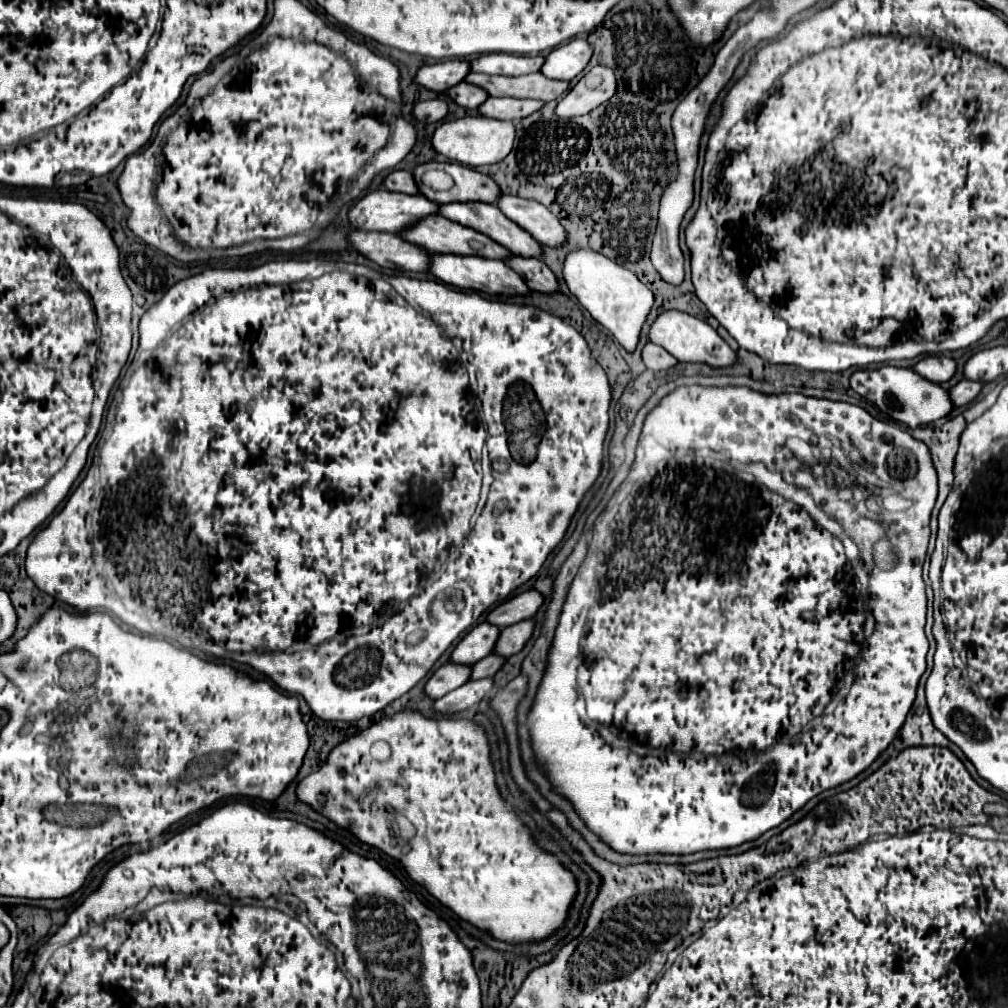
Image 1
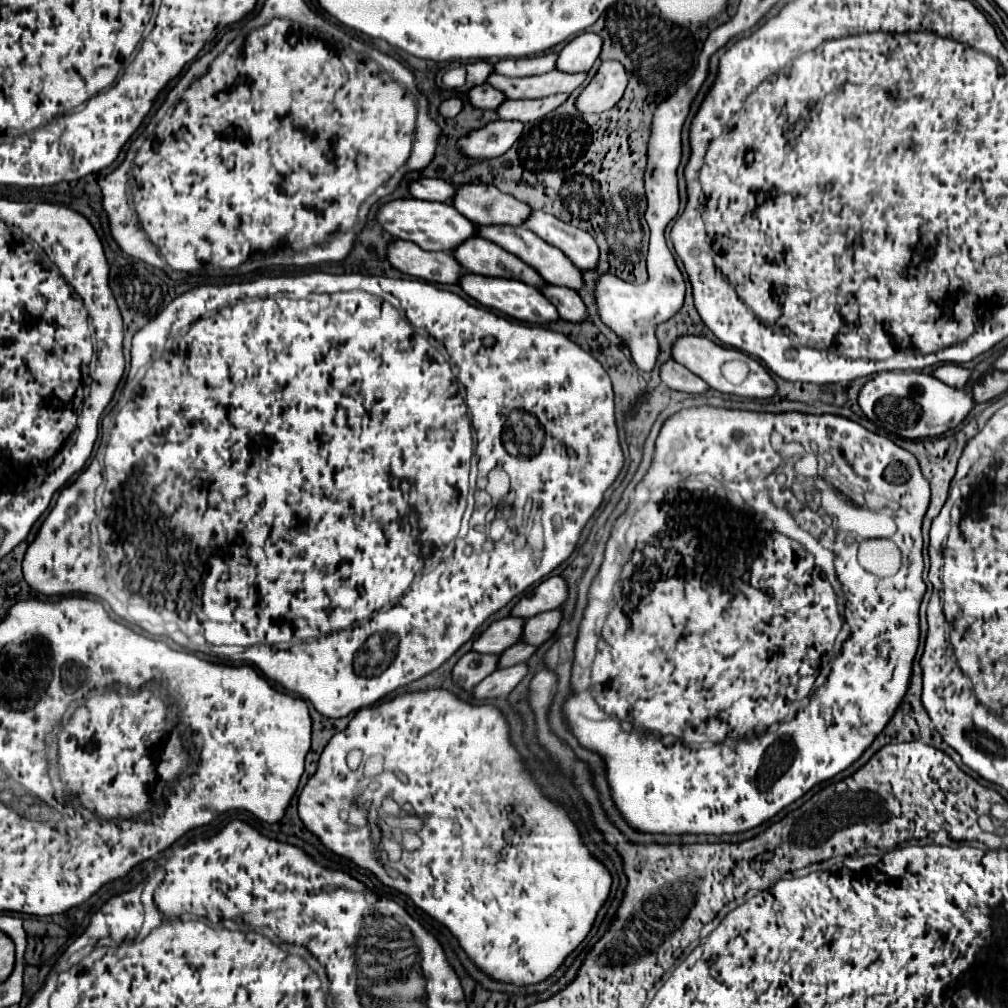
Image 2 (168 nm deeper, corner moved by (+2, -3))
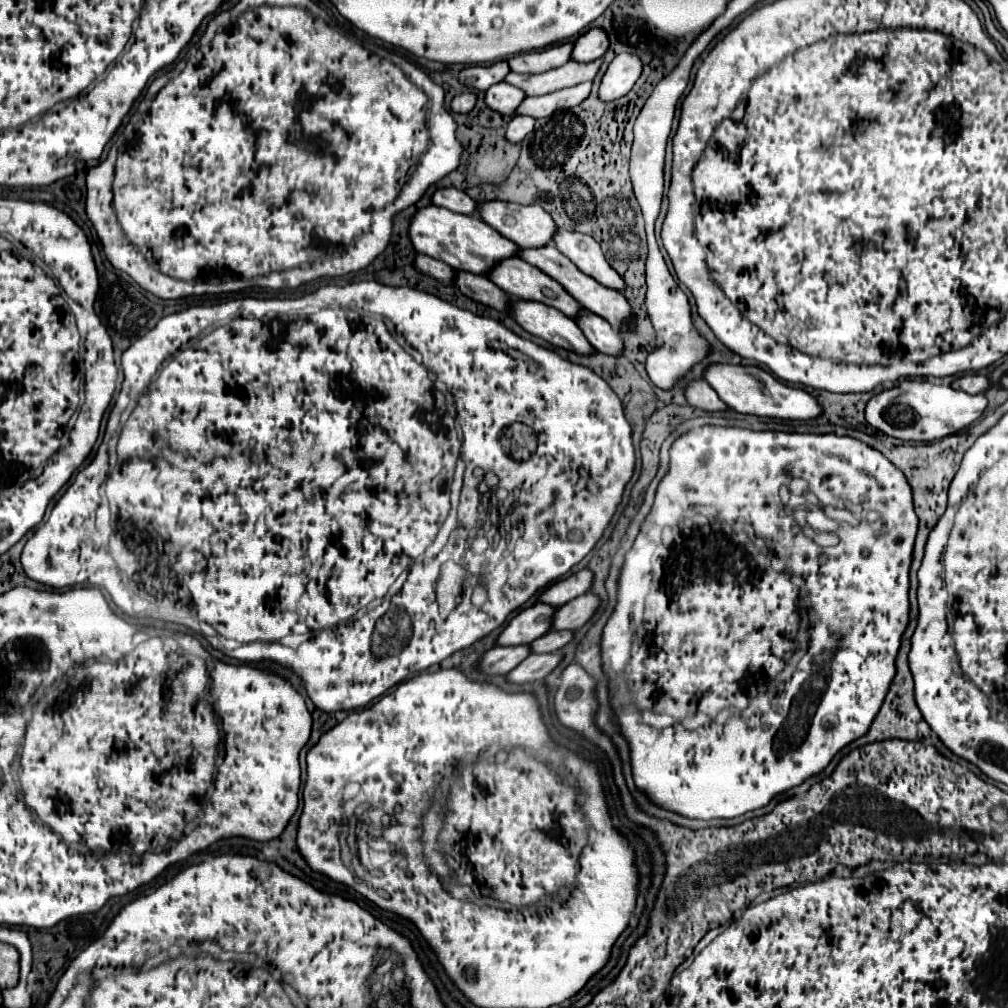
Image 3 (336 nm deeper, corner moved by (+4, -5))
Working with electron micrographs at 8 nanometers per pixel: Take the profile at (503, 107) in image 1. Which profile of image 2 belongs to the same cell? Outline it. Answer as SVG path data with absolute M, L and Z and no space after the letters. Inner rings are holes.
M553 94L553 96L545 96L545 98L537 98L537 100L505 100L497 108L497 114L501 120L531 122L531 120L547 116L557 106L561 106L567 98L569 98L569 94Z

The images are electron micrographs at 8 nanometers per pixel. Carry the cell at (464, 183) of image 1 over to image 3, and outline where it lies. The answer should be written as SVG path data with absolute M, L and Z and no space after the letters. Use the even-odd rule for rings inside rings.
M489 200L479 204L477 216L521 248L539 248L541 244L549 244L557 228L553 218L537 204L521 206L513 202Z

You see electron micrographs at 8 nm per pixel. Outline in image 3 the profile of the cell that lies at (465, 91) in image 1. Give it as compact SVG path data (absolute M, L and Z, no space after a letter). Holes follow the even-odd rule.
M505 82L493 84L485 92L485 104L491 110L497 110L497 112L507 114L507 116L513 114L513 110L517 108L517 104L521 104L523 98L525 98L525 94L519 88L513 88L511 84L505 84Z

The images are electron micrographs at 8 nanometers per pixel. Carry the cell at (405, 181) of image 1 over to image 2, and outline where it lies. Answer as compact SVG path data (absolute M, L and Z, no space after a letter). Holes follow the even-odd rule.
M421 178L419 182L411 182L409 186L411 196L419 200L433 200L433 202L449 202L455 196L455 186L447 180L437 180L437 178Z

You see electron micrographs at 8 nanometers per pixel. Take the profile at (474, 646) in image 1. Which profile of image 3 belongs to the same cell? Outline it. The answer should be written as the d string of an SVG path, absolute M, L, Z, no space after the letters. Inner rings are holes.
M535 604L531 608L521 610L515 614L509 624L503 628L503 632L497 638L497 646L521 646L529 644L531 640L545 634L551 626L551 616L555 608L545 604Z

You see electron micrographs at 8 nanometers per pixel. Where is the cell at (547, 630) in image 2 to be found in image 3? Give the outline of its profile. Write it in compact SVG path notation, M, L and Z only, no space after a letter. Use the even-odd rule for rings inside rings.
M591 592L559 606L551 618L551 630L577 630L581 628L599 606L599 598Z

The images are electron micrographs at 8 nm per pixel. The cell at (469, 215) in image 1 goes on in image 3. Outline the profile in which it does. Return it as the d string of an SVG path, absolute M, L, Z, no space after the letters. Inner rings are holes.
M545 244L541 248L519 248L519 258L529 262L531 266L537 266L539 270L543 270L547 276L551 276L553 280L557 280L559 284L563 284L565 292L569 292L579 304L583 304L585 308L589 308L591 312L599 314L601 318L607 318L611 326L615 328L623 328L629 324L629 304L625 300L625 296L621 296L621 292L617 290L609 290L605 286L601 286L599 282L595 282L591 276L583 274L567 256L563 256L553 244Z

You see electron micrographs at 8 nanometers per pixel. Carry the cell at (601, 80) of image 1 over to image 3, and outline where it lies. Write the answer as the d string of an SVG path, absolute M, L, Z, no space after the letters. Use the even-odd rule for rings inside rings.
M629 54L615 56L601 78L599 100L601 102L619 100L633 88L639 76L641 76L641 60L637 60L637 56Z

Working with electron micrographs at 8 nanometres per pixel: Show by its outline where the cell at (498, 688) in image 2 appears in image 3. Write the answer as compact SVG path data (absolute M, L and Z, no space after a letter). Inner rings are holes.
M531 654L507 674L507 680L517 686L533 680L543 680L559 662L561 662L559 654Z

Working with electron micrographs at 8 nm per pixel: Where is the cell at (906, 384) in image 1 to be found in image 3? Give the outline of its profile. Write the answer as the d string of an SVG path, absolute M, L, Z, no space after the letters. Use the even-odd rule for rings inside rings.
M903 380L901 384L875 394L865 406L865 420L887 436L909 442L933 442L951 436L973 424L985 410L983 394L965 394L951 386L931 384L927 380Z

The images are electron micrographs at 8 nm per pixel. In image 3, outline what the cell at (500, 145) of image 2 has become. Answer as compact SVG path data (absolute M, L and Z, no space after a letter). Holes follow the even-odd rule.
M513 116L505 128L505 140L511 144L519 144L531 130L535 120L529 116Z

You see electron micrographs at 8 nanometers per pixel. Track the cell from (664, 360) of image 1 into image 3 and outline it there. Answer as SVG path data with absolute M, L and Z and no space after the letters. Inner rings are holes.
M691 380L685 388L683 394L687 398L687 404L707 410L707 412L717 412L717 410L727 410L727 404L715 394L715 390L705 382L705 380Z

